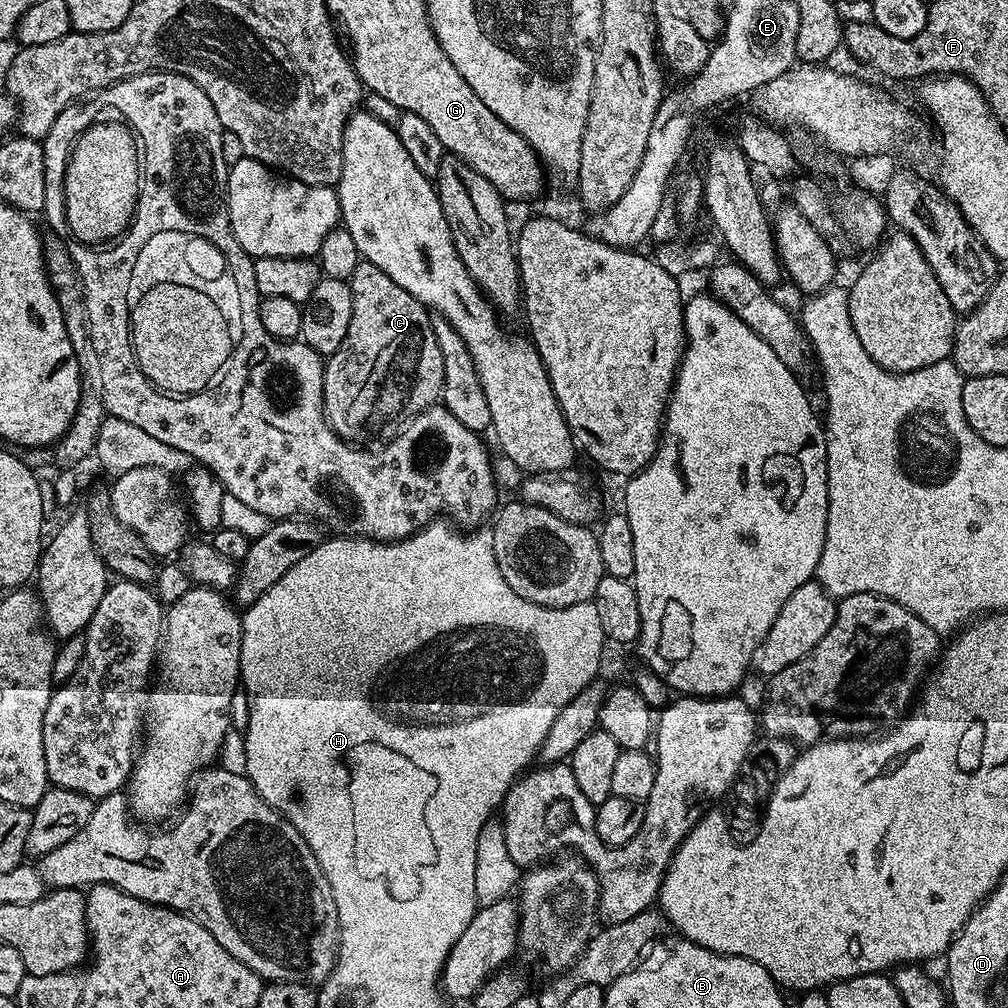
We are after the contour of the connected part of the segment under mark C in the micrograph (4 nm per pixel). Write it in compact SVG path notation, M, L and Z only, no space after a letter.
M361 259L360 264L354 266L354 274L347 282L354 298L354 314L350 318L350 330L346 330L346 338L342 338L342 346L338 346L333 356L327 357L322 398L324 417L341 440L360 442L363 436L372 436L395 420L411 420L441 399L444 391L442 350L438 350L438 338L434 338L429 309L406 294L406 290L402 290L402 286L398 286L390 274Z

